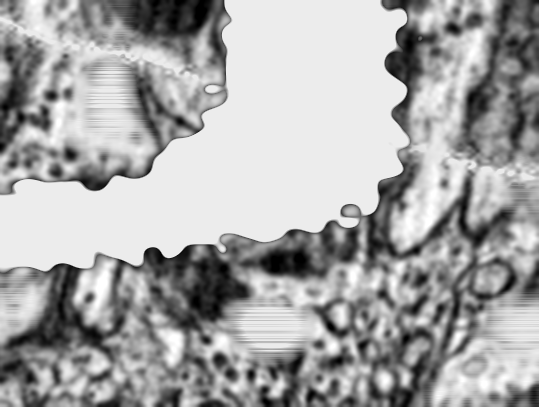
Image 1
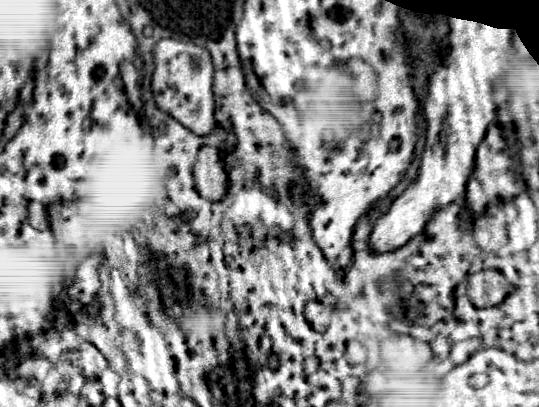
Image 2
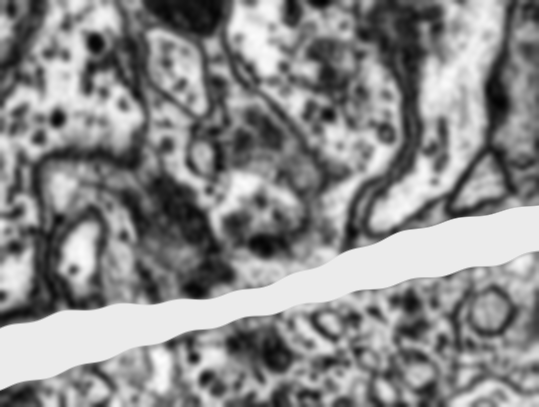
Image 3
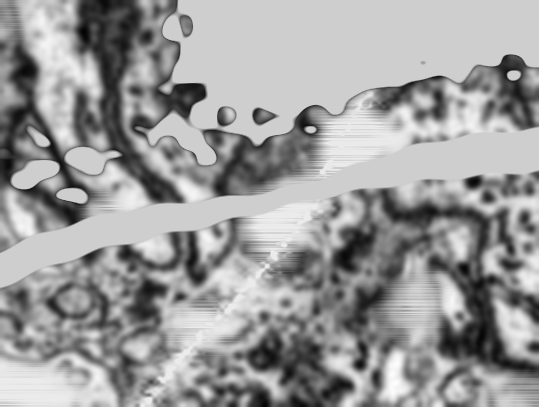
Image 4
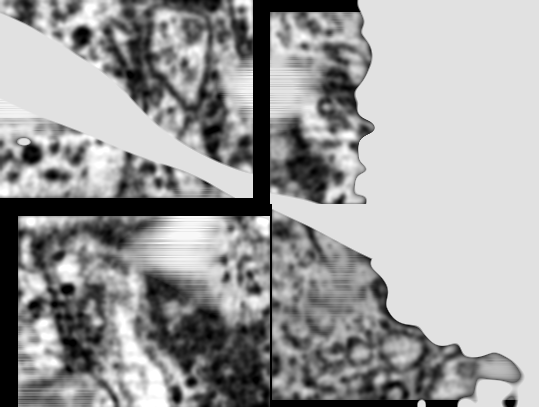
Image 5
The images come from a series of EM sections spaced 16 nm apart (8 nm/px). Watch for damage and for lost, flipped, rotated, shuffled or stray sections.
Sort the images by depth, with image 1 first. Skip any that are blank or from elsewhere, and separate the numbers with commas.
1, 3, 4, 2, 5

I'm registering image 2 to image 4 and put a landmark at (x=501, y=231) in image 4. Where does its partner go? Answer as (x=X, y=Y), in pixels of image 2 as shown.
(x=27, y=215)

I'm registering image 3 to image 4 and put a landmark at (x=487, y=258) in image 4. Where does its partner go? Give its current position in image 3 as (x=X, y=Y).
(x=34, y=207)

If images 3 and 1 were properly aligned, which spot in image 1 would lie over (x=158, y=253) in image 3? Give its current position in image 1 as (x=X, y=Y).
(x=165, y=275)

